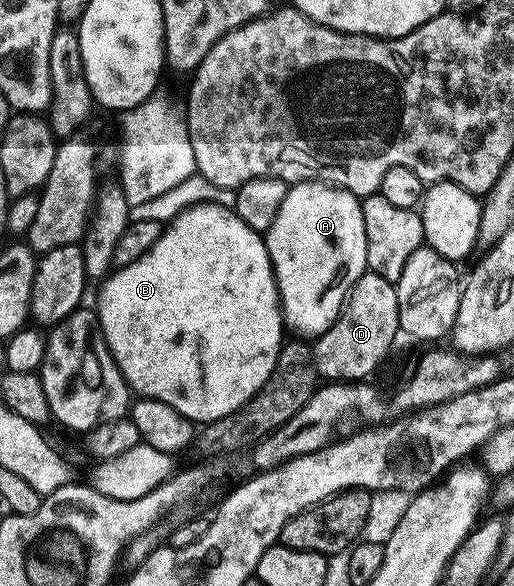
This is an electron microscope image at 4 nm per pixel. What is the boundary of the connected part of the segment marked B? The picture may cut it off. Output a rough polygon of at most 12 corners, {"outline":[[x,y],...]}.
{"outline":[[185,208],[103,282],[129,390],[241,409],[286,322],[265,238]]}

